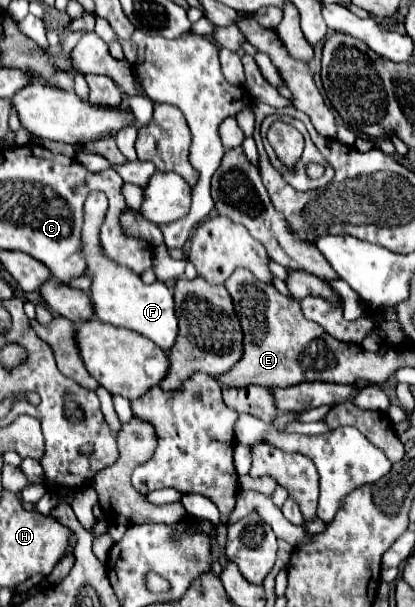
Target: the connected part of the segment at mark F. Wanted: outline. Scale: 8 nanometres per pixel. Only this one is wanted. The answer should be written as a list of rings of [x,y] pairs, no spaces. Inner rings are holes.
[[[92,193],[84,205],[86,223],[82,229],[82,241],[84,241],[82,251],[88,259],[88,275],[92,277],[90,299],[94,303],[96,317],[114,327],[132,329],[132,331],[152,339],[164,351],[168,351],[174,345],[176,335],[178,335],[178,317],[176,317],[176,309],[174,309],[172,289],[162,281],[144,285],[140,281],[140,275],[136,275],[130,269],[120,267],[114,261],[110,261],[108,257],[104,257],[104,253],[100,251],[100,245],[98,245],[98,229],[104,221],[106,207],[108,207],[108,201],[106,201],[104,193]]]

